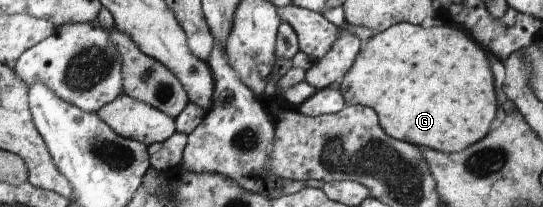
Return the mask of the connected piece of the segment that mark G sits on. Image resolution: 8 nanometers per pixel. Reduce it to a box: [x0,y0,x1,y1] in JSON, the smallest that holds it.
[340,21,498,153]

